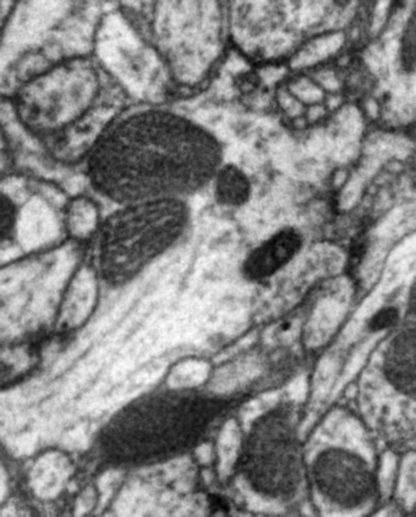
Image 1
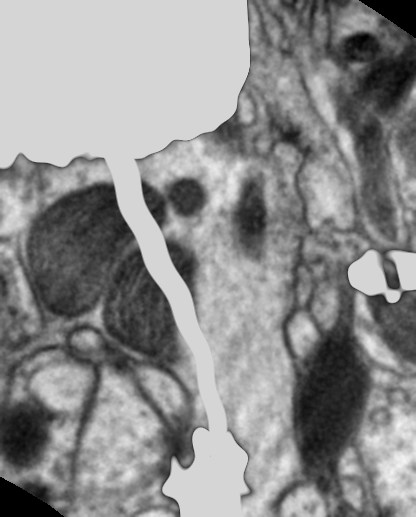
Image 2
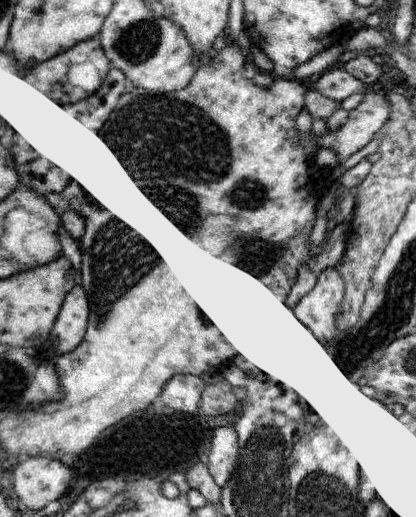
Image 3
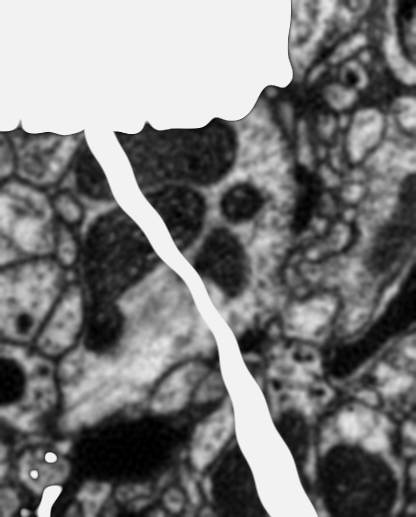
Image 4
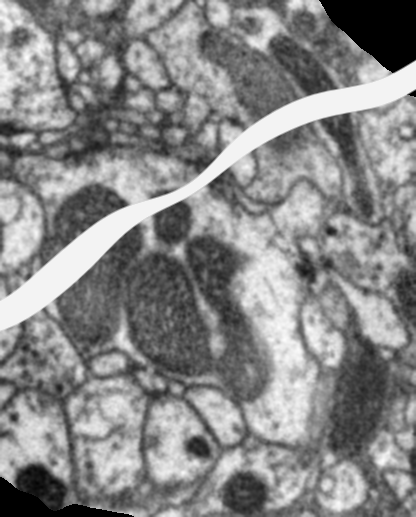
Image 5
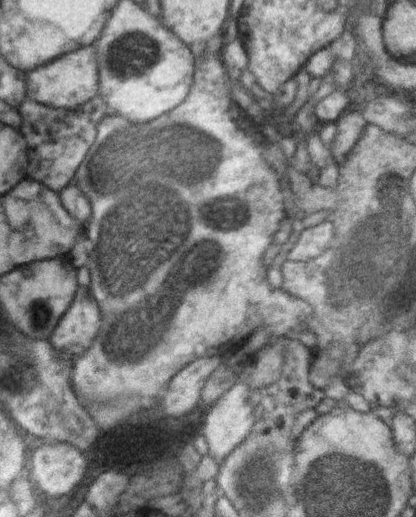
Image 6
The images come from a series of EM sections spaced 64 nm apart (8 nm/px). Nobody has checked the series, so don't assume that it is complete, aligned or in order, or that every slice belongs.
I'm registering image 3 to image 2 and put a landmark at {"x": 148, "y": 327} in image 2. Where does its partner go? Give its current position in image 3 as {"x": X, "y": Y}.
{"x": 113, "y": 268}

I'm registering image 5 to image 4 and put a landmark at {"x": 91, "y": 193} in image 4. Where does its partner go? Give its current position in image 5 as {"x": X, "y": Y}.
{"x": 107, "y": 337}

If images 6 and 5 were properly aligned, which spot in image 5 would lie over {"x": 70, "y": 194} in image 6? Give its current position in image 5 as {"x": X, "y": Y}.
{"x": 95, "y": 366}

